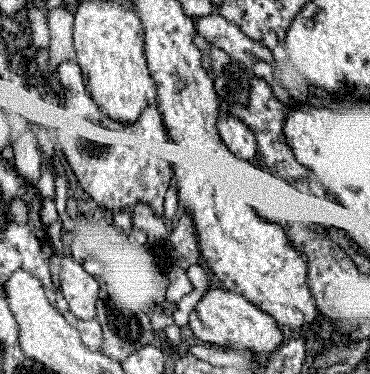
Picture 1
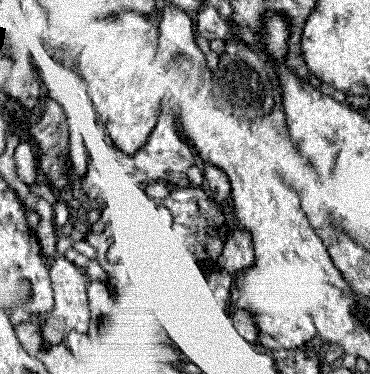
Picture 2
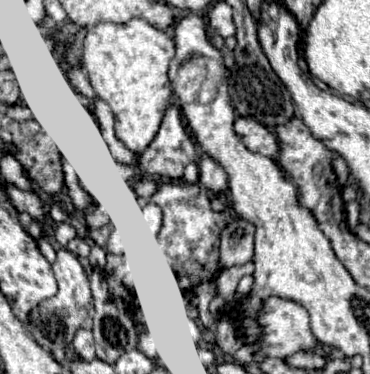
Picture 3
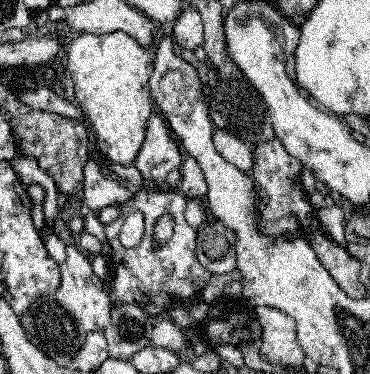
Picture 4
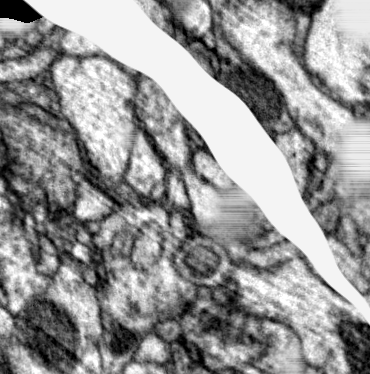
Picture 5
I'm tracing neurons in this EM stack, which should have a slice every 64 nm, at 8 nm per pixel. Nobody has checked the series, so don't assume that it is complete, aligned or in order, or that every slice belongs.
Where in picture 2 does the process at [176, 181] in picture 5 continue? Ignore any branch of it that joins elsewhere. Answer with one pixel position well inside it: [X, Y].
[218, 182]

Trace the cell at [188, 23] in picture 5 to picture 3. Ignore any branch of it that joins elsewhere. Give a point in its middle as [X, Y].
[221, 19]

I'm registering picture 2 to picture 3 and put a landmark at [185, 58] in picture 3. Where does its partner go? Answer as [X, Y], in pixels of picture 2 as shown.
[169, 60]

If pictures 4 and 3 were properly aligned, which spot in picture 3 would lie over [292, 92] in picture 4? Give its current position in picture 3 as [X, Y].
[310, 83]

